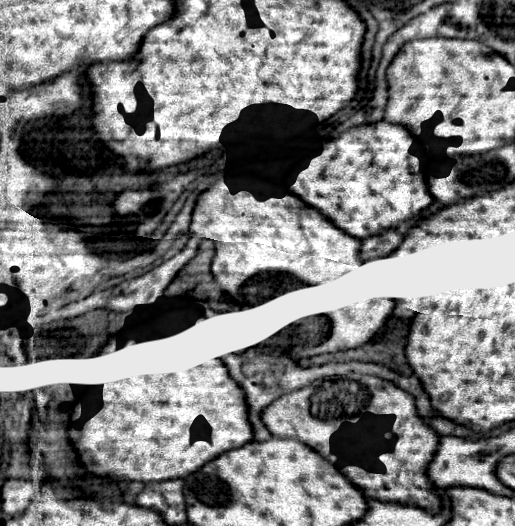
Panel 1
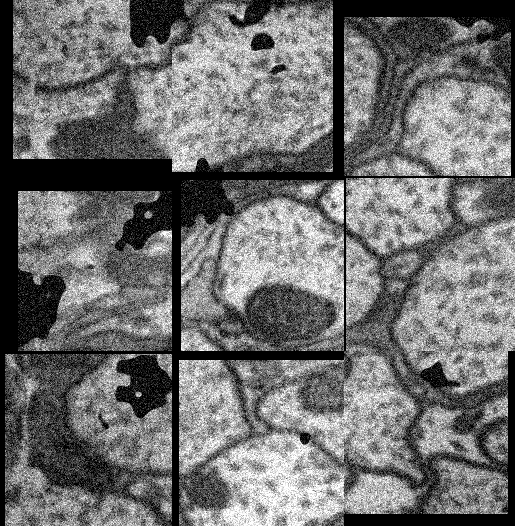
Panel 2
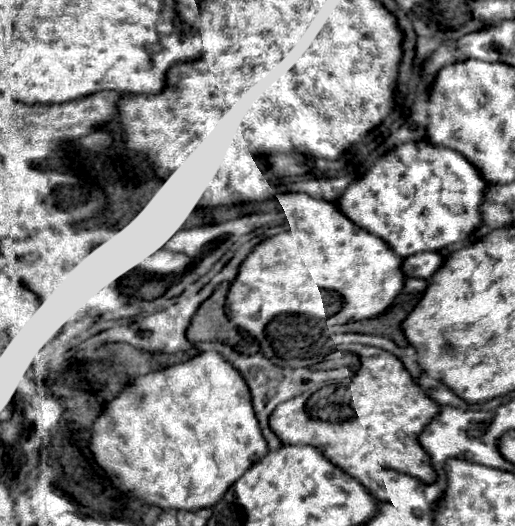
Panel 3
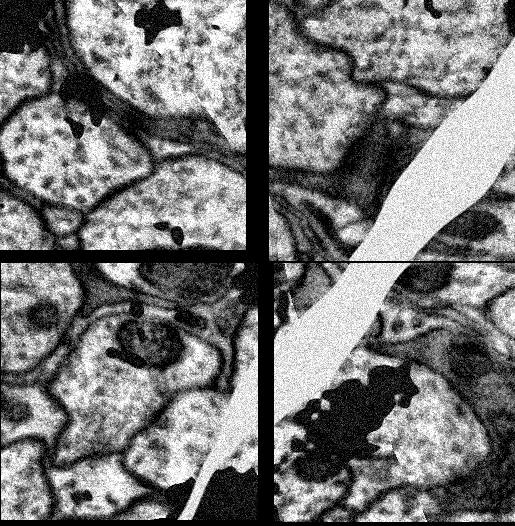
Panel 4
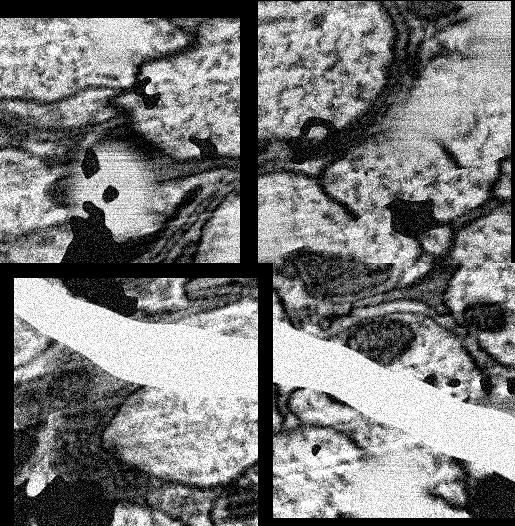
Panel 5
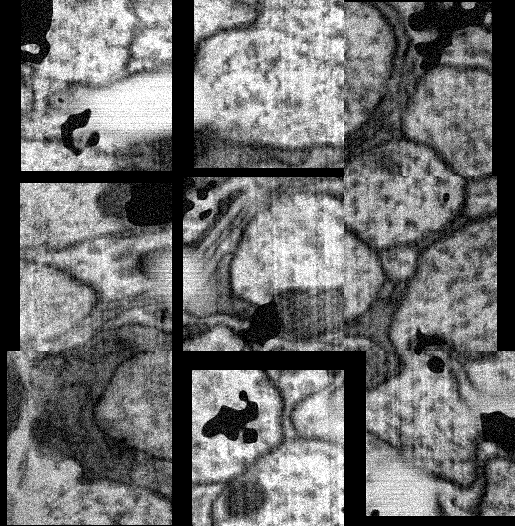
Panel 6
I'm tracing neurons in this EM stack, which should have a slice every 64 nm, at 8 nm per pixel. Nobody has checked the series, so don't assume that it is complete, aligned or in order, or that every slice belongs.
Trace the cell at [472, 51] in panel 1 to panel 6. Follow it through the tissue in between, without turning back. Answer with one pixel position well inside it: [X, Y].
[481, 126]

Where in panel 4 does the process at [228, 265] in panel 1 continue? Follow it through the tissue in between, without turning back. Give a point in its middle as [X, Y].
[194, 222]

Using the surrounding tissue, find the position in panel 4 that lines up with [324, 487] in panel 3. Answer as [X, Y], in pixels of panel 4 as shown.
[182, 439]

